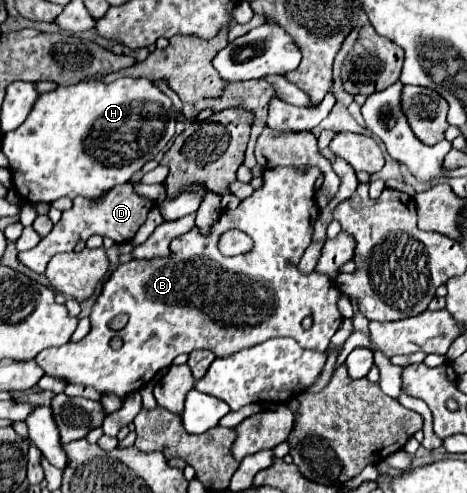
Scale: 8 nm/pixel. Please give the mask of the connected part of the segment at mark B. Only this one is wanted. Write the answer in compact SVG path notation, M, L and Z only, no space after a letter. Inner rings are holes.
M294 168L266 170L264 186L242 200L236 210L222 212L210 236L202 236L192 228L170 244L170 256L120 264L92 308L90 334L80 342L42 350L36 356L38 366L48 376L62 378L68 384L92 386L102 394L112 392L126 398L150 382L160 368L170 366L178 354L190 354L200 348L226 356L268 338L290 336L302 348L324 352L342 324L342 314L336 306L340 288L324 274L302 274L298 270L318 218L314 188L318 178L318 168L308 168L306 174ZM228 228L242 230L254 240L250 254L234 258L220 254L218 240ZM236 278L254 282L254 296L236 302ZM118 314L128 314L130 320L124 330L112 332L108 322ZM306 316L312 316L308 330L302 328ZM114 336L120 336L124 342L120 350L110 348Z

